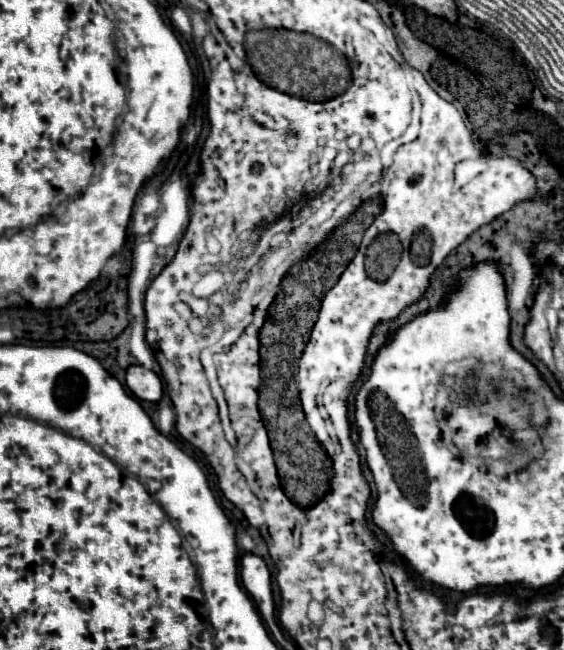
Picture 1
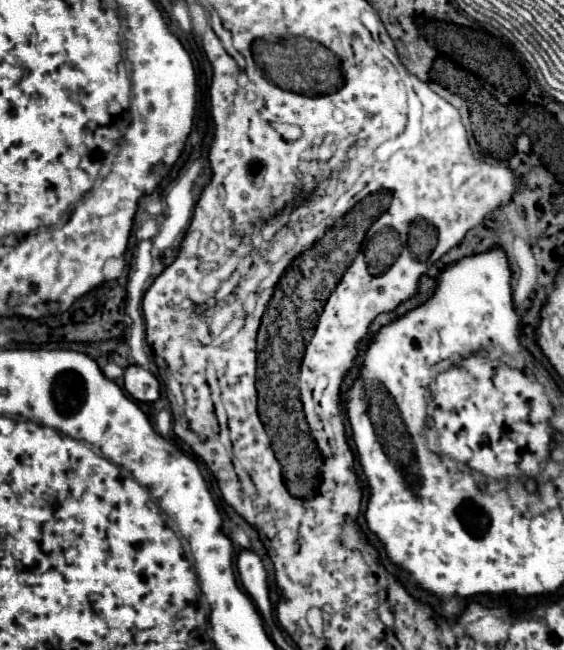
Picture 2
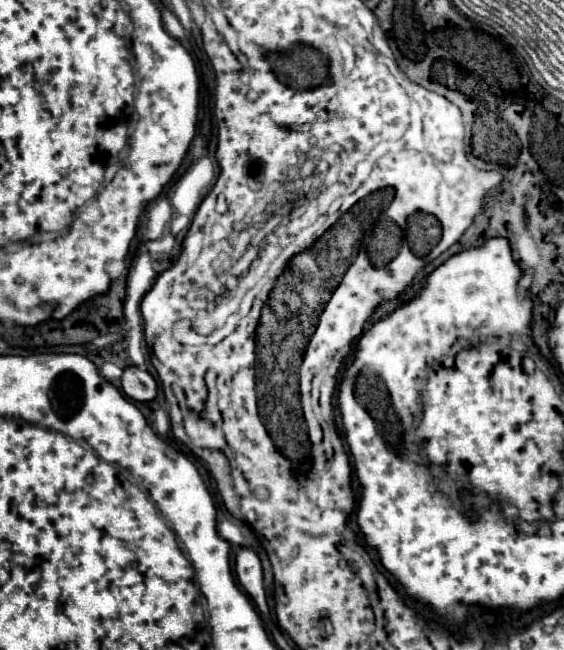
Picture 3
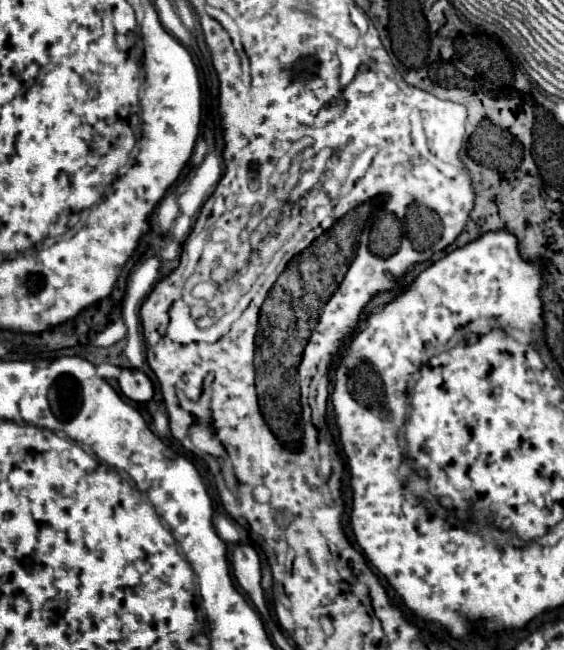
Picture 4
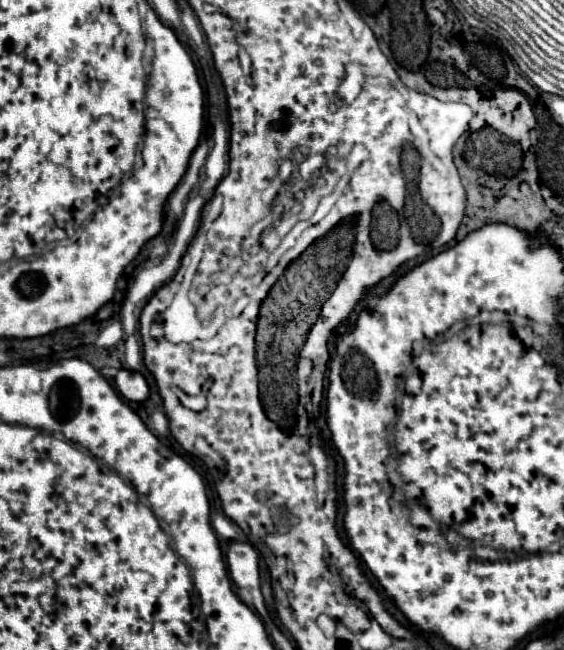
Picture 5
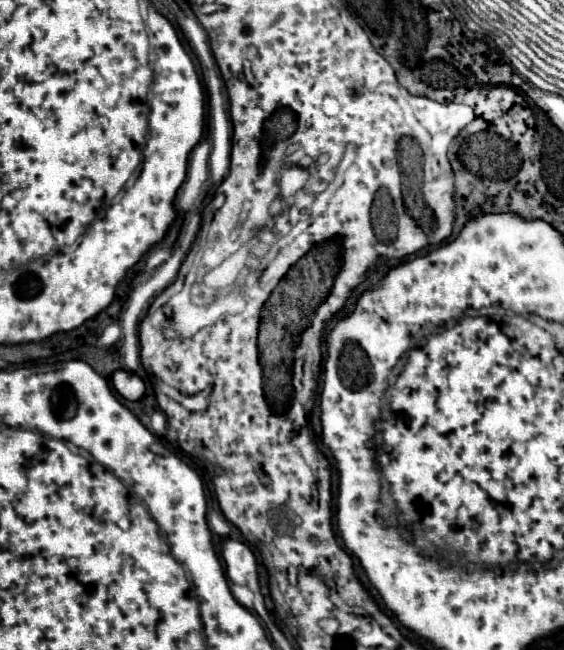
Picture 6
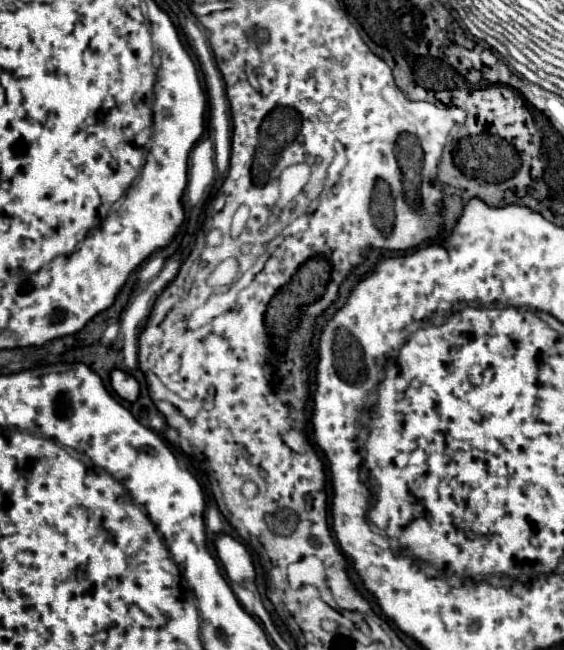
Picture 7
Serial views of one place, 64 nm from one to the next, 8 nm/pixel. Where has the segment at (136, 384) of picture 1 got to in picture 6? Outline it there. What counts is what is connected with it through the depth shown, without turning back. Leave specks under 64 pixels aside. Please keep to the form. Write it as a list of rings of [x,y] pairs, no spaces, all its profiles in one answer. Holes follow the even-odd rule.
[[[116,370],[112,374],[112,384],[114,384],[116,392],[126,400],[140,400],[146,392],[142,378],[136,376],[134,372],[128,372],[128,370]]]

